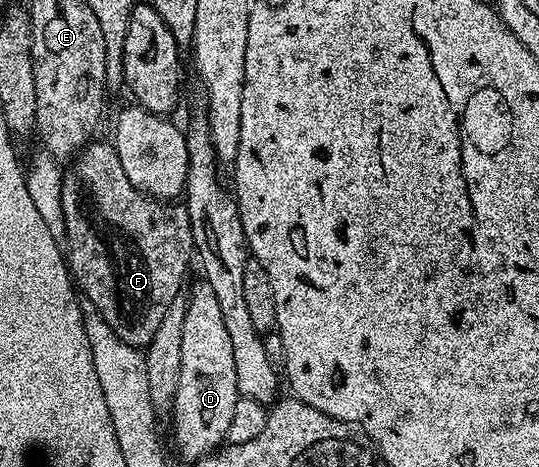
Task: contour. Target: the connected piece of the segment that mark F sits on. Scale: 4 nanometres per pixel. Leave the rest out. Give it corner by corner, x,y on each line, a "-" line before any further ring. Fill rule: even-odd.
96,140
86,144
63,172
62,206
66,224
63,255
80,295
97,309
123,343
144,350
151,338
155,338
155,329
163,314
167,314
167,306
182,295
181,283
189,259
192,261
195,256
191,218
184,203
156,200
135,190
112,143

